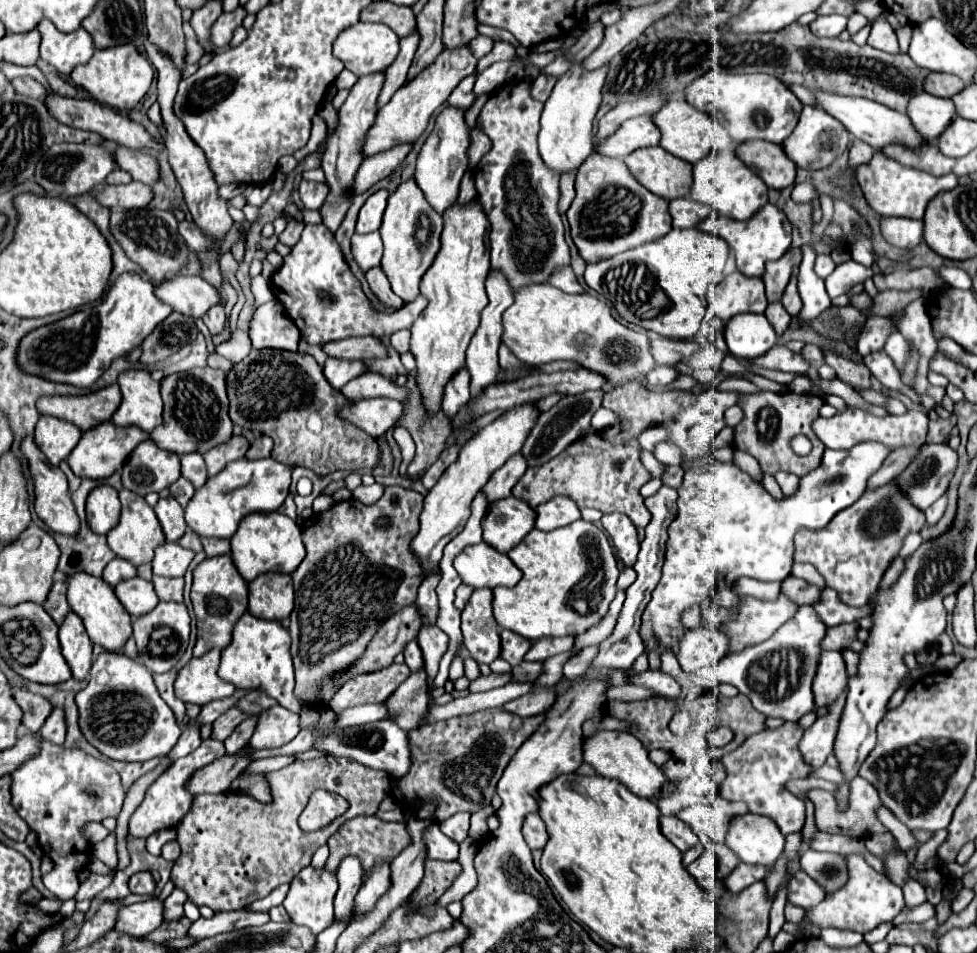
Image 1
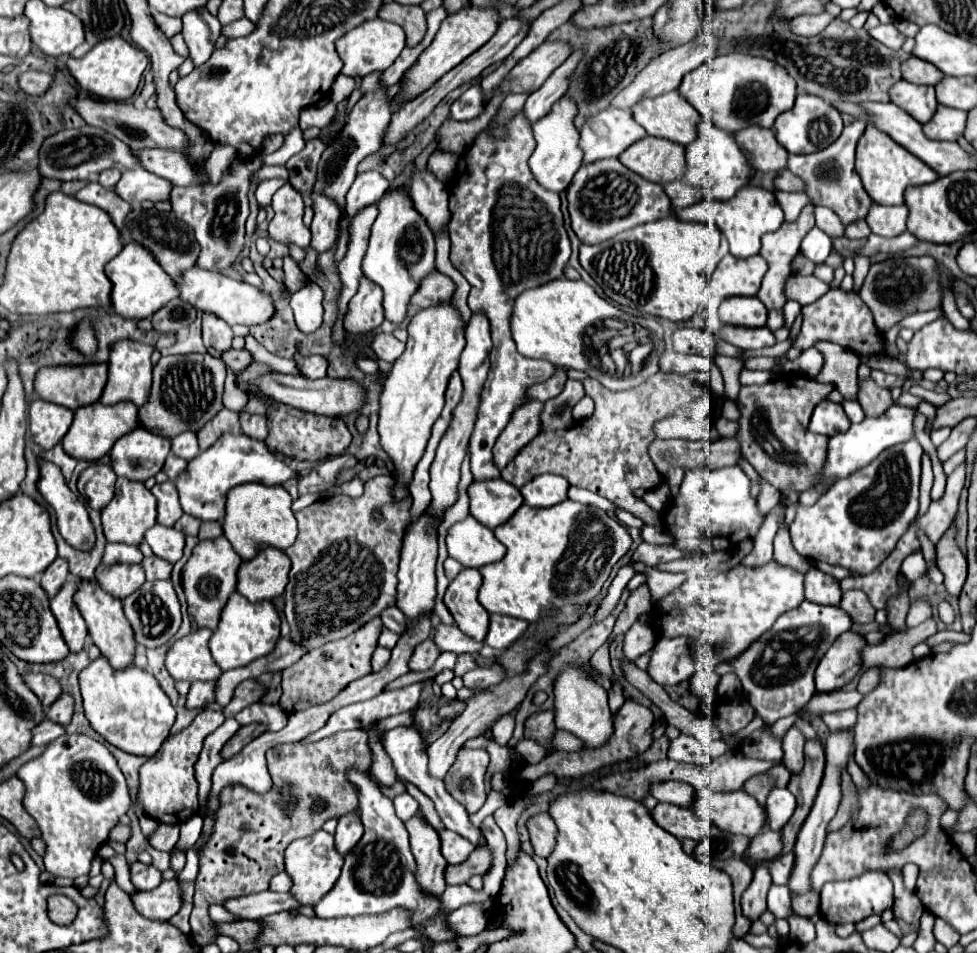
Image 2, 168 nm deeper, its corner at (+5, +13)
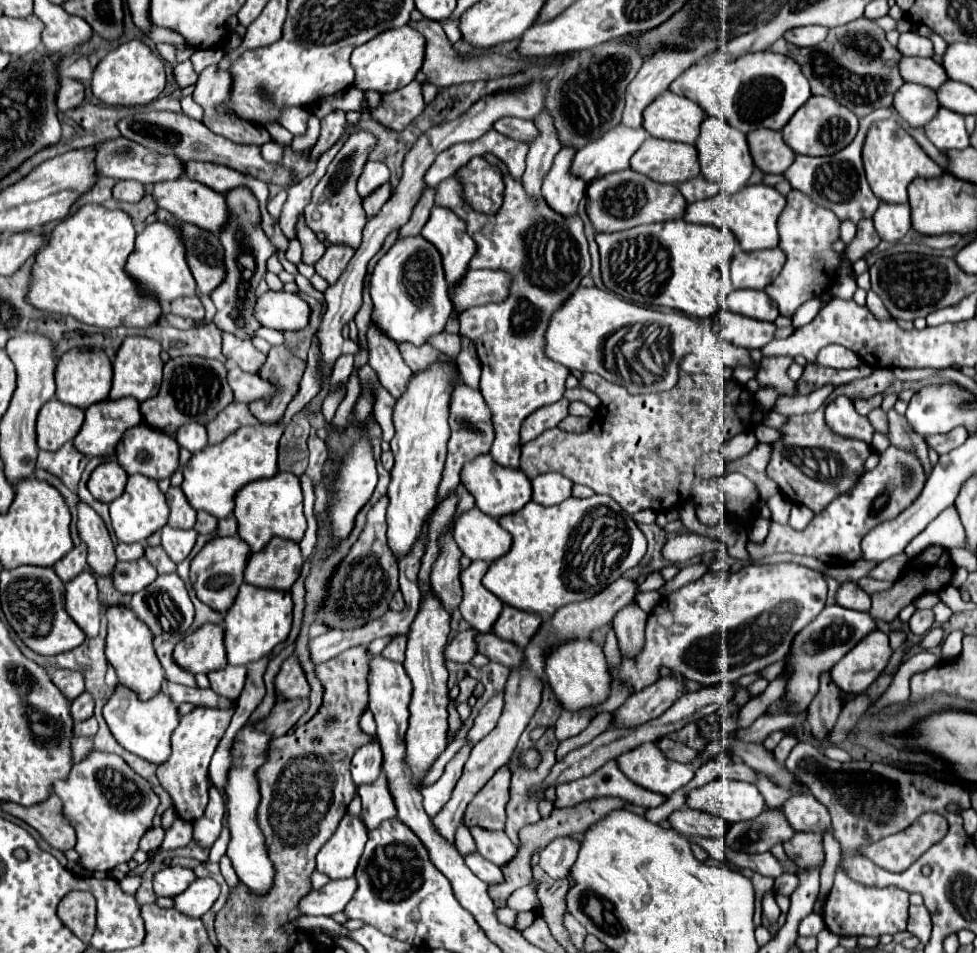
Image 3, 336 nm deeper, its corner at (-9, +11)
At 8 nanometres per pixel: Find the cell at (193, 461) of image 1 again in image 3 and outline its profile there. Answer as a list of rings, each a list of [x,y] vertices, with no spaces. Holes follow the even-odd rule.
[[[184,423],[174,439],[178,441],[180,447],[186,447],[190,453],[196,453],[200,451],[202,447],[208,445],[208,437],[206,437],[206,427],[200,425],[200,423]]]

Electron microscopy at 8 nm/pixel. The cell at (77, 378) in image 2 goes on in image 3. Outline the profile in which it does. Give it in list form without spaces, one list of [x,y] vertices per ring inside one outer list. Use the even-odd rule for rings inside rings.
[[[72,349],[66,351],[56,367],[56,399],[78,409],[88,409],[94,403],[108,399],[112,387],[112,363],[102,349]]]

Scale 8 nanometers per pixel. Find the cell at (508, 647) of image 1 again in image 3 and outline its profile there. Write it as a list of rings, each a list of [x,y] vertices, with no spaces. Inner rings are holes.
[[[504,605],[492,631],[502,639],[508,639],[508,641],[514,641],[516,645],[526,647],[530,643],[530,637],[534,637],[536,631],[540,629],[540,625],[542,625],[540,615],[534,615],[528,611],[518,611],[516,607]]]

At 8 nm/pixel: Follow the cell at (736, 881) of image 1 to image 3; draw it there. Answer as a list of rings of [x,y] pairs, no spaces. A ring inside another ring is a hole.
[[[796,833],[790,841],[784,843],[786,855],[800,867],[822,867],[824,847],[822,837],[814,833]]]

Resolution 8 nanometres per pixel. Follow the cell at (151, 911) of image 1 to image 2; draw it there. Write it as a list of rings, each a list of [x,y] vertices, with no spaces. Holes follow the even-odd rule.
[[[176,879],[162,881],[156,889],[138,891],[132,895],[132,903],[140,915],[146,919],[168,921],[172,915],[178,913],[180,901],[180,885]]]

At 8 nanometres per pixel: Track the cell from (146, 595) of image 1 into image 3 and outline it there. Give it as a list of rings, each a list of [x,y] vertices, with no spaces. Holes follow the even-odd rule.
[[[136,559],[130,563],[116,563],[116,573],[114,573],[114,587],[120,593],[136,593],[148,587],[156,579],[156,569],[146,561],[146,559]]]

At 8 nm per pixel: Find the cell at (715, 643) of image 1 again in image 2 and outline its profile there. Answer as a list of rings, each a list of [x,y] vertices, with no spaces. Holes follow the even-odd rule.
[[[688,637],[660,639],[654,647],[648,675],[660,685],[676,685],[686,681],[694,673],[692,649],[688,649]]]

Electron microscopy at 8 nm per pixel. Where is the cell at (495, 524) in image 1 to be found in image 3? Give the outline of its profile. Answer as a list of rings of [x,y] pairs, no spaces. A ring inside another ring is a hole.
[[[488,453],[480,455],[478,459],[472,459],[470,463],[466,463],[462,467],[460,483],[474,497],[476,507],[482,513],[486,513],[486,515],[490,515],[494,519],[520,511],[532,499],[530,479],[520,469],[508,469],[508,467],[502,467],[502,465],[494,463],[494,459]]]

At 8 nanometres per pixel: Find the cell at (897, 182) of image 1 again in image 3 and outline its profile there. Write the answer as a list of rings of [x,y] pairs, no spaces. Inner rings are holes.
[[[886,119],[872,123],[862,149],[864,171],[874,195],[886,203],[906,203],[906,187],[916,177],[940,177],[942,169],[922,151],[922,147],[896,121]]]

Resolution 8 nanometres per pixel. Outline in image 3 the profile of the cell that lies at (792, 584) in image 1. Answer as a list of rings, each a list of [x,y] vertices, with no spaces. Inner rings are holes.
[[[854,581],[842,583],[842,587],[838,589],[838,595],[836,595],[836,601],[840,607],[846,607],[846,609],[870,611],[870,595],[864,593]]]

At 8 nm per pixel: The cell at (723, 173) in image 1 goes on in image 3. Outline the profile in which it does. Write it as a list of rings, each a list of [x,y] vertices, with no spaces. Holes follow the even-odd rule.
[[[708,115],[702,121],[700,135],[696,139],[696,149],[698,149],[698,161],[700,161],[702,177],[706,177],[708,181],[716,181],[724,191],[736,193],[750,179],[754,163],[752,163],[752,157],[748,151],[746,135],[742,131],[730,127],[724,119],[714,119]]]

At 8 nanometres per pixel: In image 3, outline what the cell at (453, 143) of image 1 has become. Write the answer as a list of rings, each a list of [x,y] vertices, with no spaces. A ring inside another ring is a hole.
[[[434,207],[422,229],[422,237],[440,251],[448,289],[456,287],[468,273],[470,259],[476,253],[476,243],[466,235],[466,223],[452,211]]]

